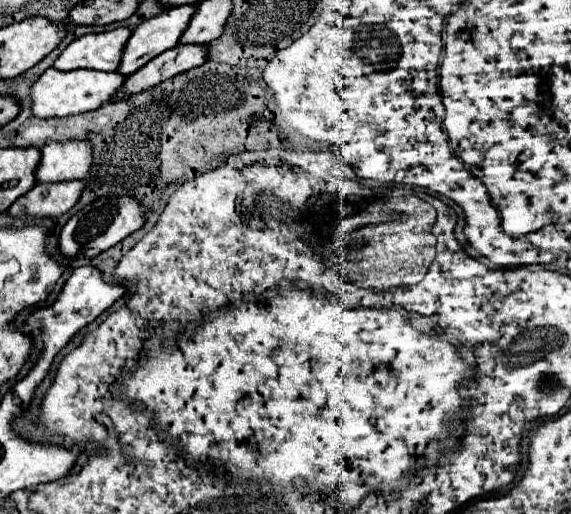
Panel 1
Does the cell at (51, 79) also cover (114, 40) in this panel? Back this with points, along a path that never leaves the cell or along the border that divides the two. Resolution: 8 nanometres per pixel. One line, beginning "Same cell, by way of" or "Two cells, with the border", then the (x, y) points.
Two cells, with the border (53, 66), (55, 69), (58, 69), (62, 72), (73, 72), (75, 69), (94, 69), (95, 71), (116, 72)

